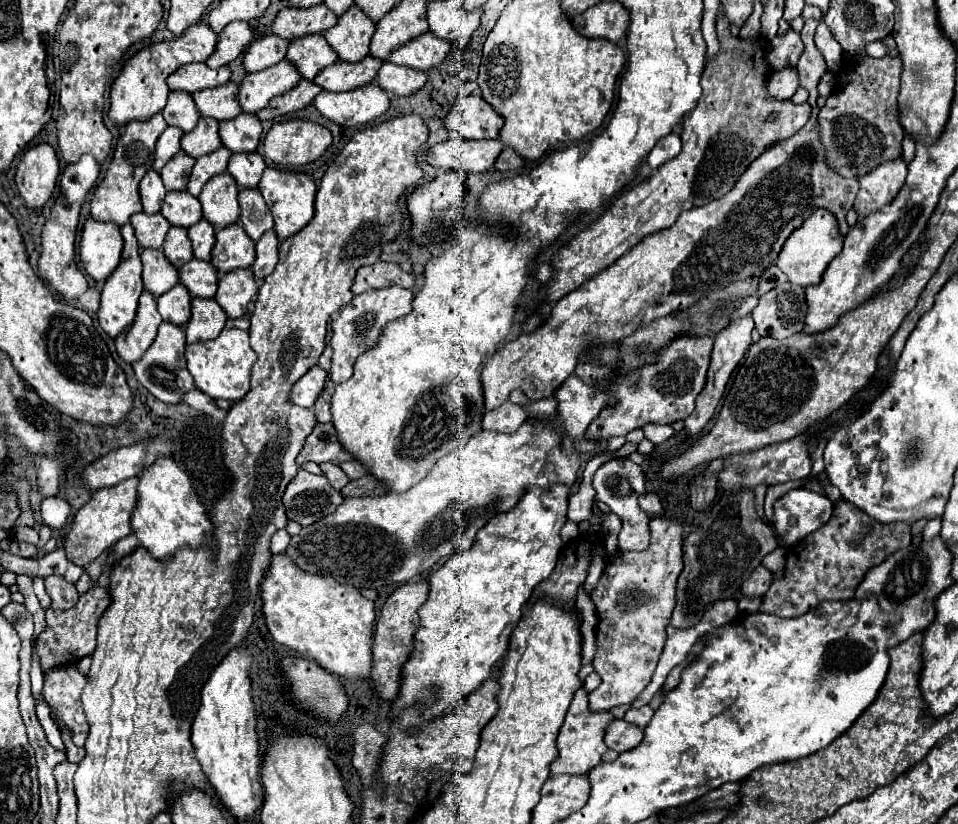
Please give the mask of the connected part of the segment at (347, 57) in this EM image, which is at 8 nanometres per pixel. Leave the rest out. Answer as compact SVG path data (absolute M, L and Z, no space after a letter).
M351 6L323 36L329 46L337 52L339 60L357 64L369 54L369 42L375 34L375 24L363 16L357 6Z

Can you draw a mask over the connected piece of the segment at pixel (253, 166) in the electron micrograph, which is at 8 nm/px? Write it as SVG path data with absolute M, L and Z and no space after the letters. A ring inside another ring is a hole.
M241 152L241 154L233 154L231 156L227 172L235 178L239 188L257 188L265 168L267 166L265 166L261 154L257 154L257 152L243 154Z

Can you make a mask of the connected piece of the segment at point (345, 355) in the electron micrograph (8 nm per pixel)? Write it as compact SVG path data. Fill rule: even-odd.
M389 286L389 288L371 290L371 292L363 292L359 296L353 296L353 300L345 308L341 308L339 318L331 322L331 328L333 328L333 338L331 338L333 364L329 370L329 378L335 384L351 378L355 358L377 342L377 338L387 322L403 318L411 312L411 300L413 300L411 290L405 290L401 286Z

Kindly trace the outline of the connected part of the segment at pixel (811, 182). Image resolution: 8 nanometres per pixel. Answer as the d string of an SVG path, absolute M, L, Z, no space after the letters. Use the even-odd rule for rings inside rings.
M817 20L805 22L801 30L805 52L797 64L799 86L809 92L807 102L813 108L809 122L795 136L765 148L739 176L731 192L705 206L681 212L673 226L643 238L621 260L561 298L537 332L521 334L517 340L503 344L481 374L485 412L509 402L513 390L521 390L531 402L547 398L573 374L575 360L587 346L623 340L651 320L697 304L709 292L723 290L731 282L761 276L777 260L791 232L815 208L831 210L839 220L841 232L849 230L845 214L853 206L859 184L829 172L815 130L819 114L817 84L829 70L815 46L815 28Z

